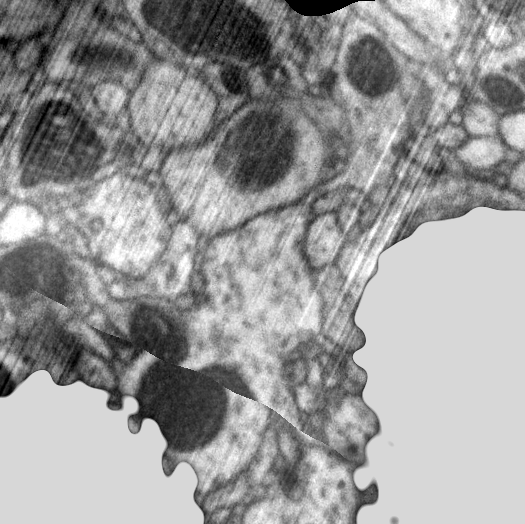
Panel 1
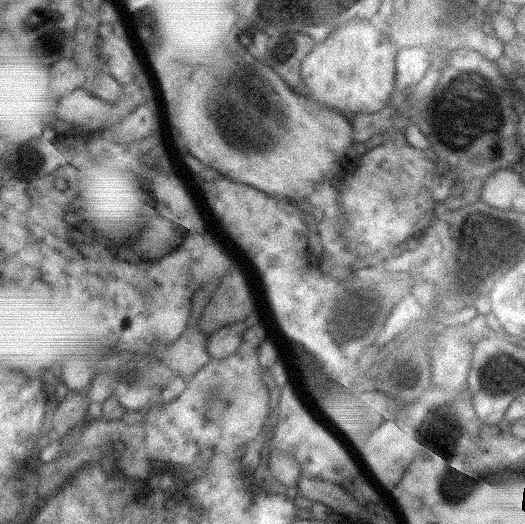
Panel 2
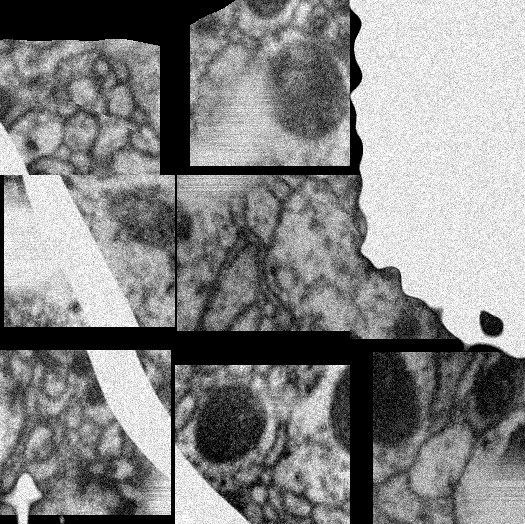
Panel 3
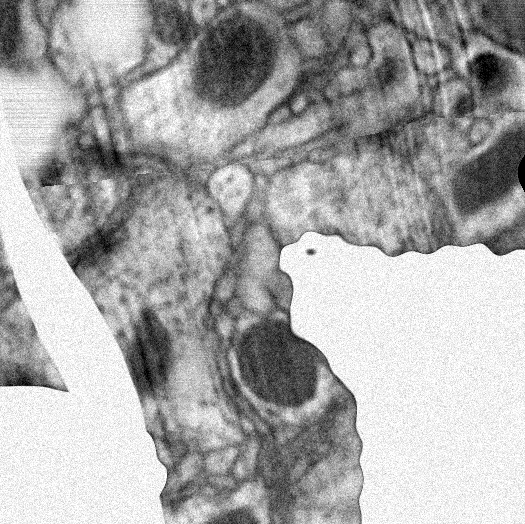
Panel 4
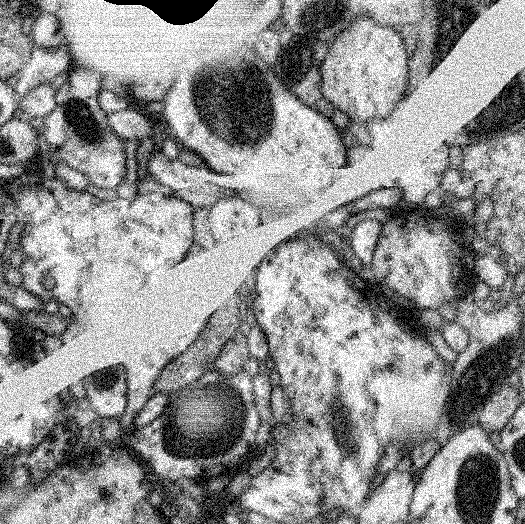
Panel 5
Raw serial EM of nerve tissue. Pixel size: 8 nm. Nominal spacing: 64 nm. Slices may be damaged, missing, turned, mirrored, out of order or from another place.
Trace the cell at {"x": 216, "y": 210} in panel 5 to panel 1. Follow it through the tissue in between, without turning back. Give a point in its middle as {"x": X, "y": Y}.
{"x": 323, "y": 239}

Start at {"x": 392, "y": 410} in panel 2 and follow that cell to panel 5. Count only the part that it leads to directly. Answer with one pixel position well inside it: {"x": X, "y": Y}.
{"x": 385, "y": 515}

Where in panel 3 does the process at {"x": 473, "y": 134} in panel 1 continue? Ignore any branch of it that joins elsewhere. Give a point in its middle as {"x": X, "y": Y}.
{"x": 82, "y": 131}

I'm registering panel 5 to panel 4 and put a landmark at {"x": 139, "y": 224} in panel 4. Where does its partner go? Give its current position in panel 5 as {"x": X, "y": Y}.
{"x": 335, "y": 272}

